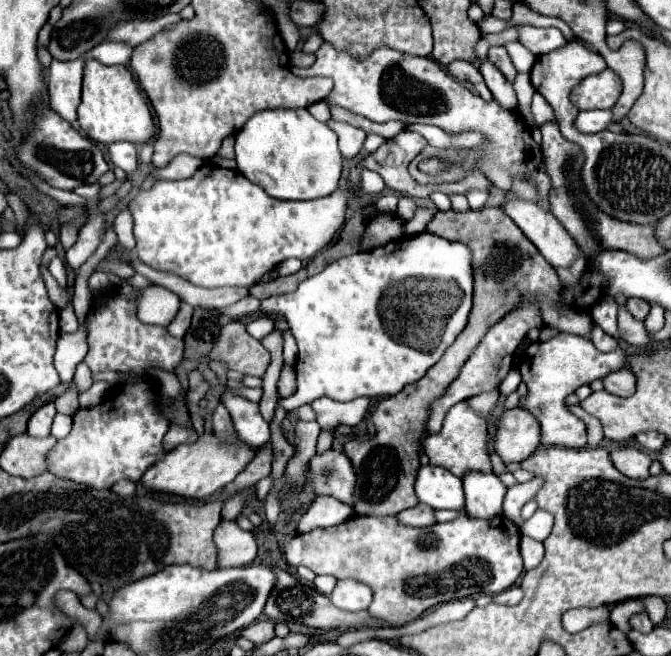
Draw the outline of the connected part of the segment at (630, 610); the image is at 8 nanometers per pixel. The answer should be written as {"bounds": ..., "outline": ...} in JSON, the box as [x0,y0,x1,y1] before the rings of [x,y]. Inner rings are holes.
{"bounds":[610,600,644,632],"outline":[[[624,600],[624,602],[620,602],[620,604],[610,612],[610,622],[612,622],[618,630],[628,632],[628,630],[630,630],[630,622],[628,622],[630,616],[636,614],[636,612],[640,612],[640,610],[644,610],[644,606],[642,606],[640,600]]]}

